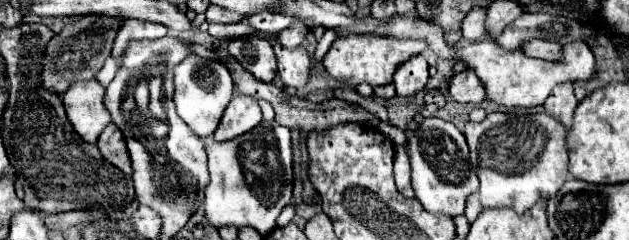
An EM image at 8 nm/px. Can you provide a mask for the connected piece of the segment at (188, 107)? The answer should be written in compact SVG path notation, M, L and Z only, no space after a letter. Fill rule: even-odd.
M192 54L174 68L174 84L176 84L174 104L176 104L178 116L190 126L190 130L196 136L202 136L202 138L212 136L234 94L234 84L228 68L220 62L210 62L202 56Z

